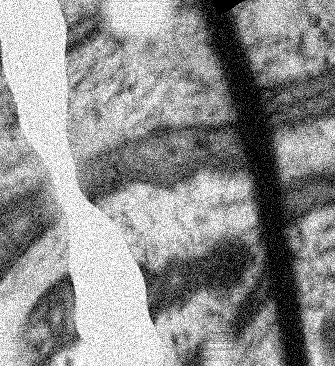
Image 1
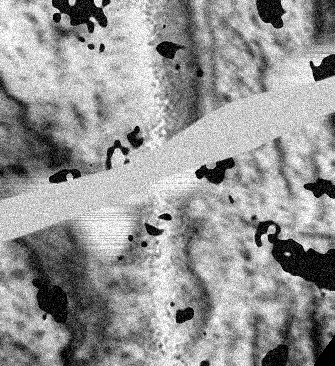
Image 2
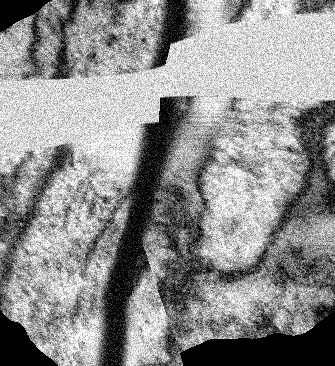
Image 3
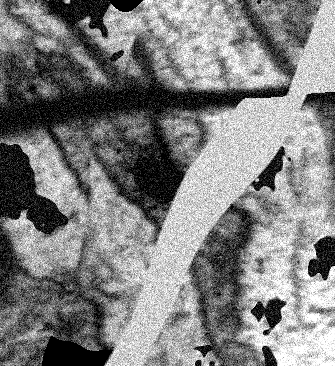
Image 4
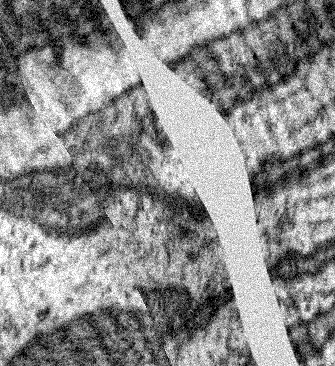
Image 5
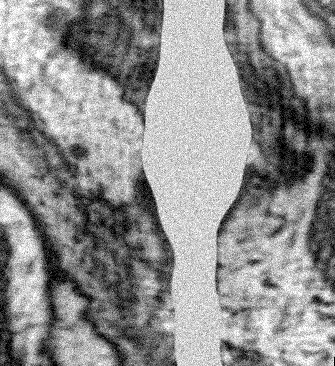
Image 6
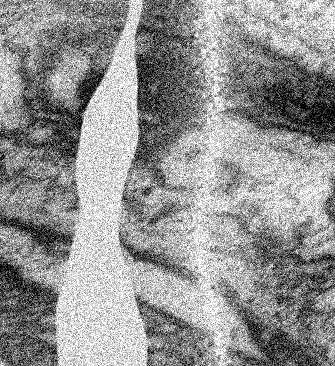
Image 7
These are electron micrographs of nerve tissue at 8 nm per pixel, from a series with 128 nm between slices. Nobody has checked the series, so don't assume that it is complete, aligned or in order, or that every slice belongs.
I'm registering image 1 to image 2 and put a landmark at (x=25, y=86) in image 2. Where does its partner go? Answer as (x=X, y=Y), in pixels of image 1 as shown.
(x=185, y=337)

